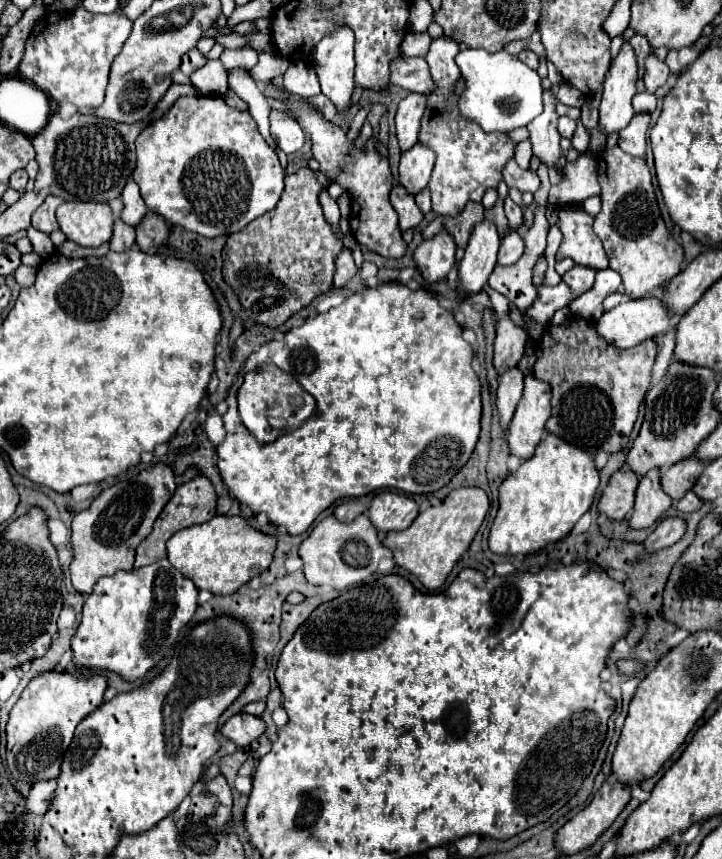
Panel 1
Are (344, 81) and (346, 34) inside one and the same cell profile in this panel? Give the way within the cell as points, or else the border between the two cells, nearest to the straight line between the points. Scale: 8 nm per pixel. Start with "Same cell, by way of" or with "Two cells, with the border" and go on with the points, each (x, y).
Same cell, by way of (340, 62)

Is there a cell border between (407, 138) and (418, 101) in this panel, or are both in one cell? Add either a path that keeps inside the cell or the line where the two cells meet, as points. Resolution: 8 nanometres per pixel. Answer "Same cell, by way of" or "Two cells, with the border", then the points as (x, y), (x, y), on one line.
Same cell, by way of (410, 116)

